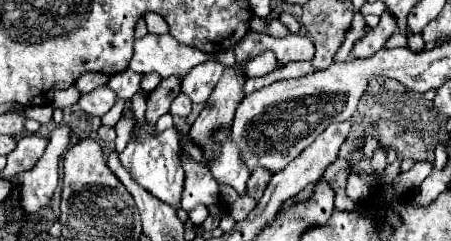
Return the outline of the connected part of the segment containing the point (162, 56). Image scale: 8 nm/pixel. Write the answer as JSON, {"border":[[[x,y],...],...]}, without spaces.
{"border":[[[147,33],[145,37],[135,41],[135,53],[129,63],[129,69],[137,73],[159,73],[161,77],[183,77],[187,71],[191,71],[191,67],[209,59],[227,63],[229,67],[235,65],[235,55],[231,49],[217,55],[207,55],[195,47],[177,43],[171,35]]]}

